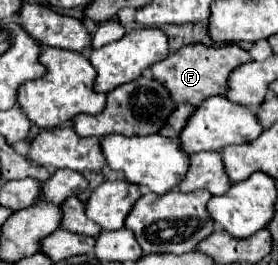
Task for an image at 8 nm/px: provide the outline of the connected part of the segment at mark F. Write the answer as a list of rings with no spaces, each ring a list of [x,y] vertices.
[[[189,43],[183,45],[179,51],[171,53],[167,59],[155,63],[151,67],[151,75],[161,79],[161,83],[169,89],[175,103],[189,103],[199,107],[205,99],[213,95],[225,95],[229,91],[229,75],[243,63],[253,61],[251,53],[241,49],[235,43],[227,43],[221,47],[207,47],[203,43]]]

